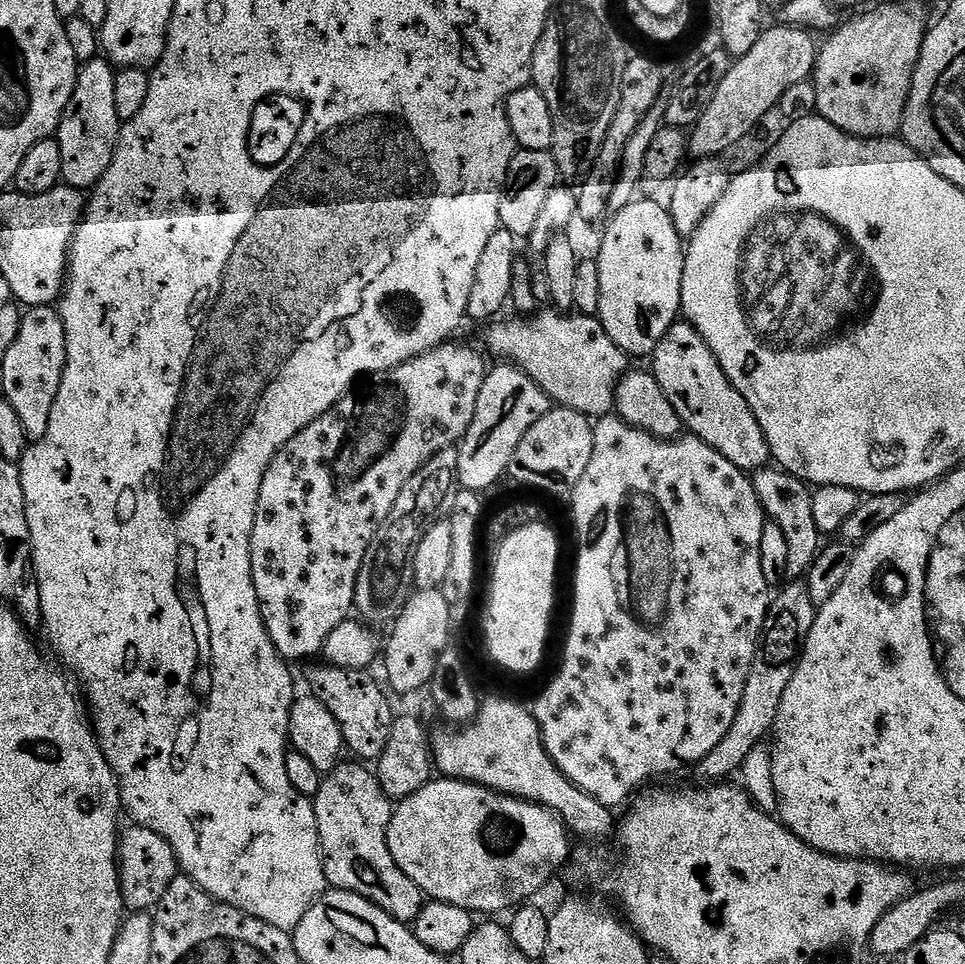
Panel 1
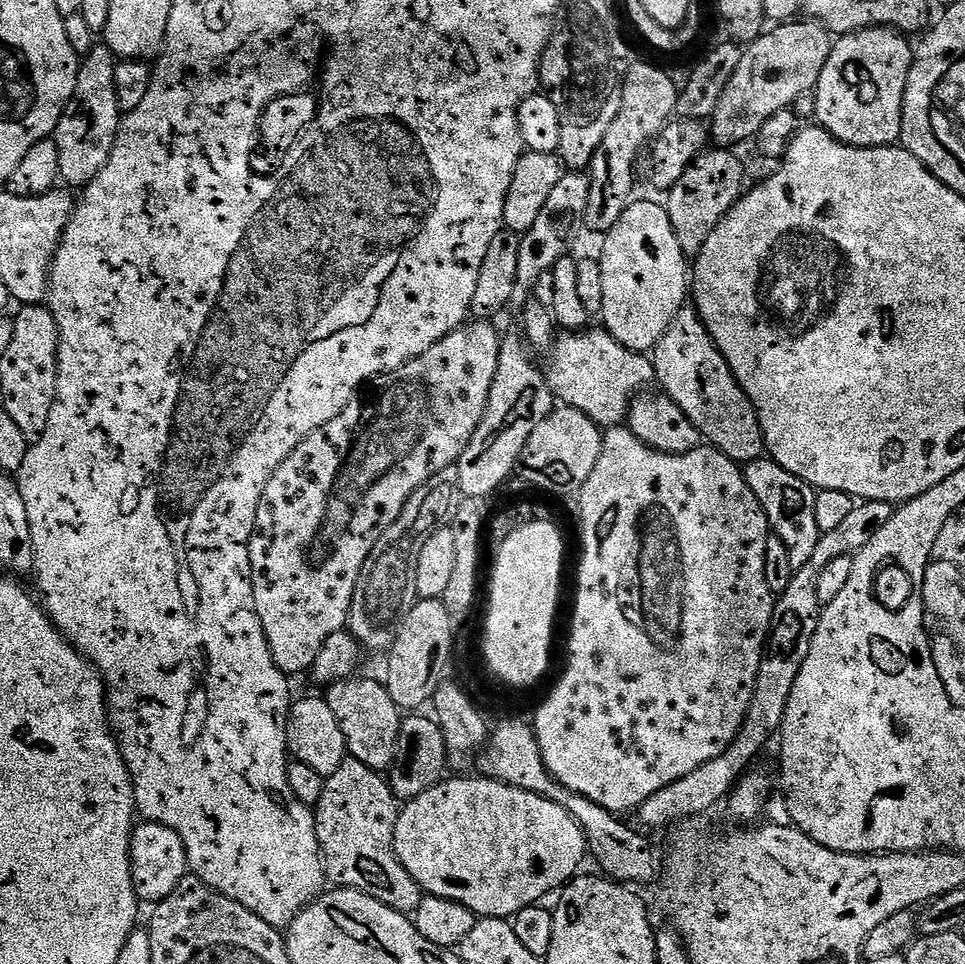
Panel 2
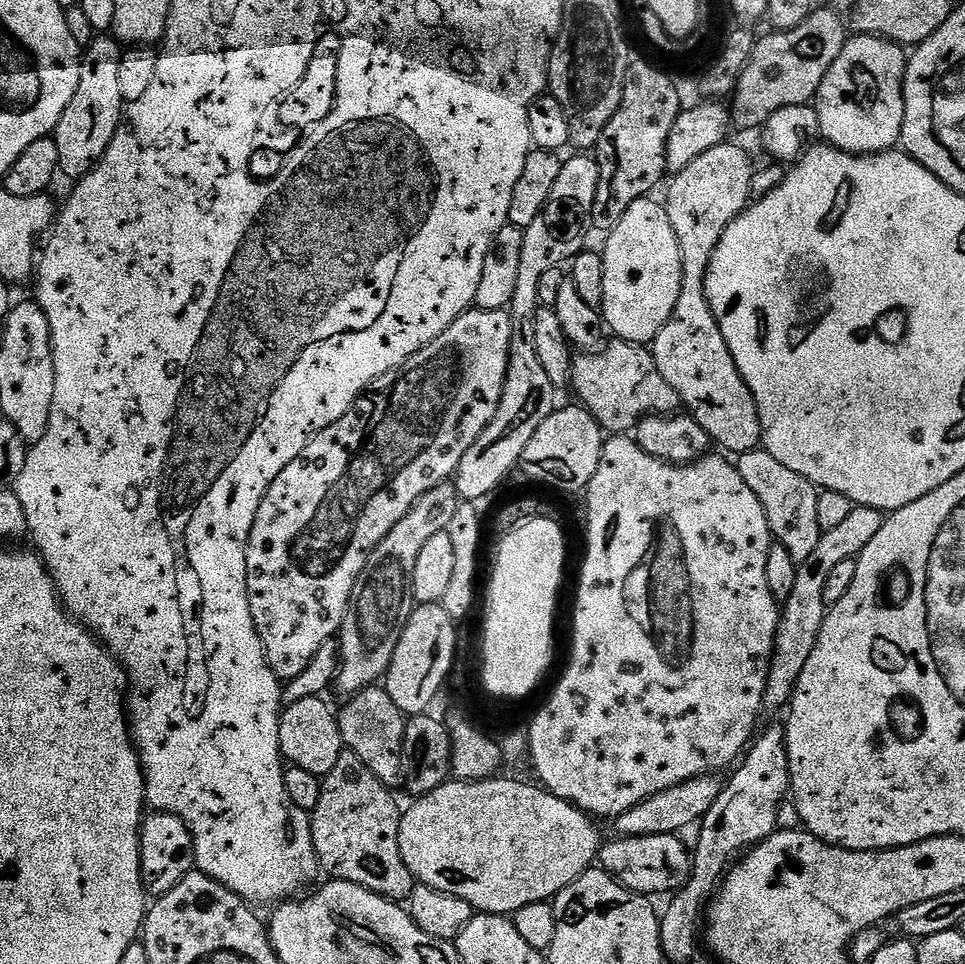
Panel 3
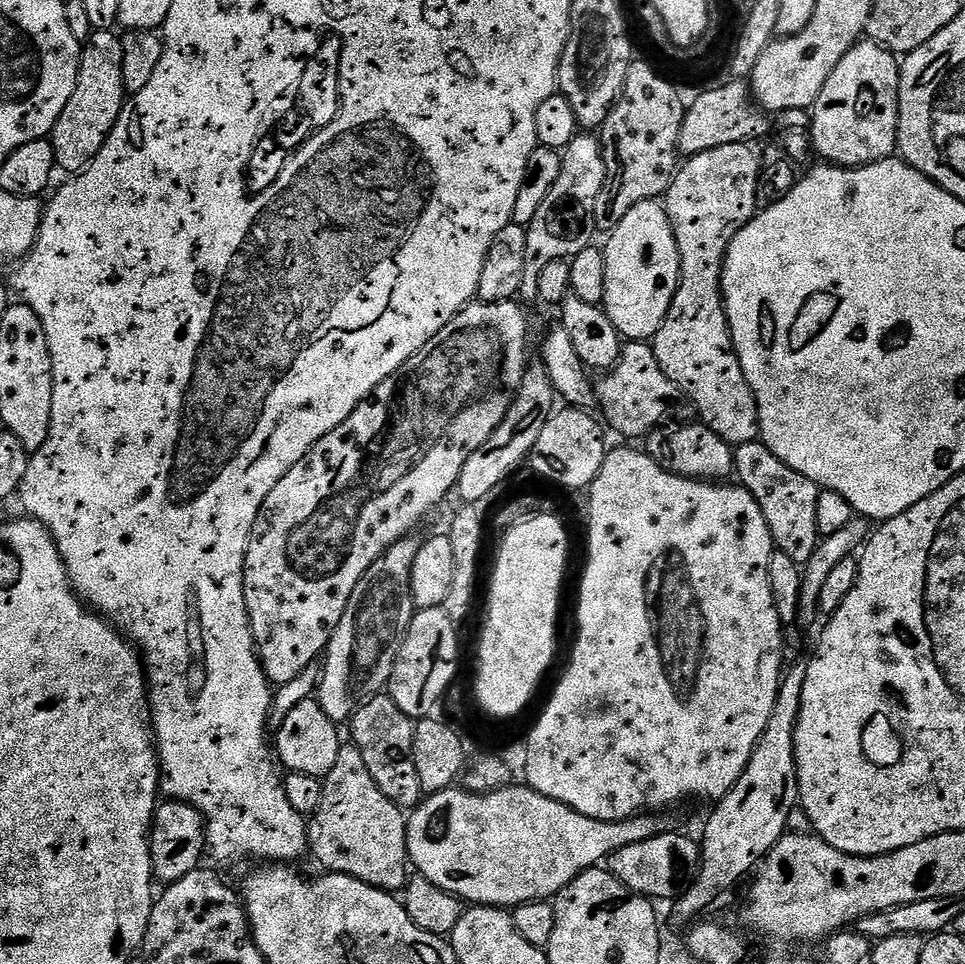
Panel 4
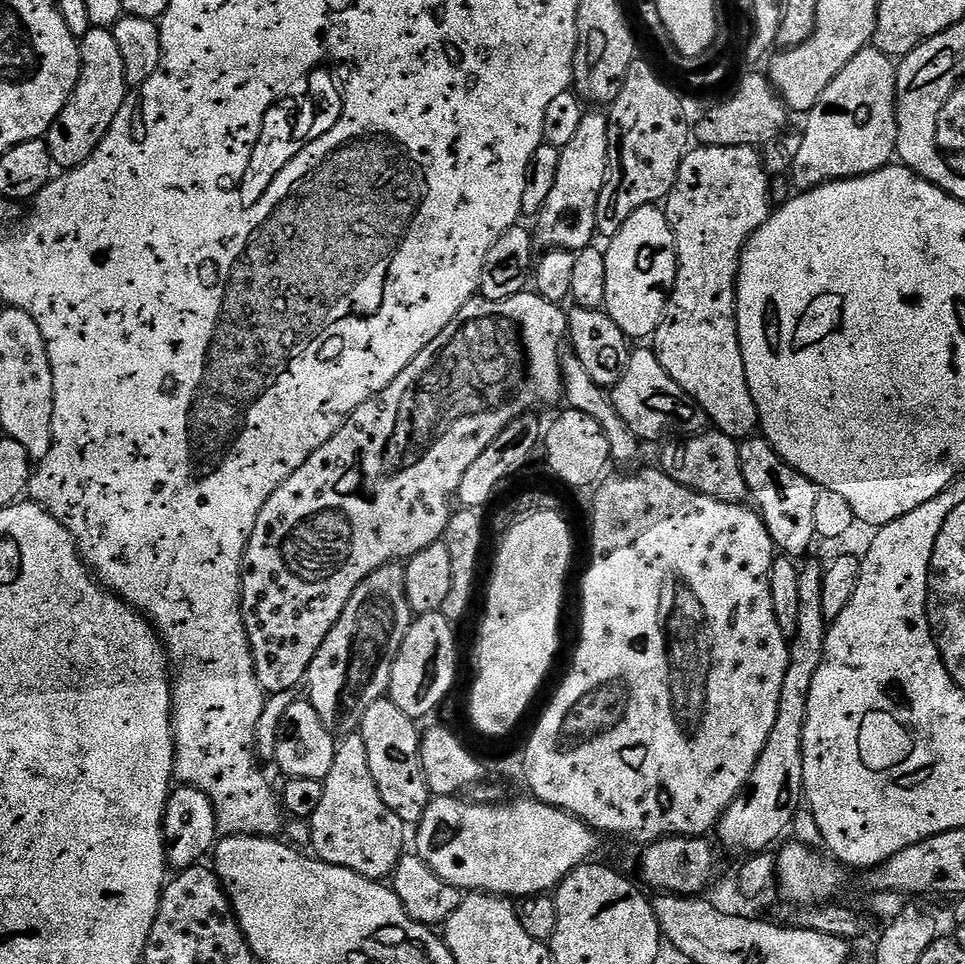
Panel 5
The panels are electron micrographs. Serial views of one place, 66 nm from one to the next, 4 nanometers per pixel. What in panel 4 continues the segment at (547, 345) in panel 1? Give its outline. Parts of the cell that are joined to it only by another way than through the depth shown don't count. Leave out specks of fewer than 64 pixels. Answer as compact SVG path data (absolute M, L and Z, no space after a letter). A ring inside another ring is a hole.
M625 343L616 367L601 376L604 377L600 381L597 379L594 384L598 412L603 423L620 436L644 438L665 422L688 422L693 419L692 405L682 390L678 390L678 386L666 378L662 366L658 366L658 358L651 343Z

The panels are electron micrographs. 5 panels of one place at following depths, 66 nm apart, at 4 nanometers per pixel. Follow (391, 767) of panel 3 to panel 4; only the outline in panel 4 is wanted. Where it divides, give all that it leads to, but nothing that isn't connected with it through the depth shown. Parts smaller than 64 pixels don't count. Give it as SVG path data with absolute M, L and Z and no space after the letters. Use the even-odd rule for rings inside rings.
M381 694L361 704L352 715L350 727L351 743L355 744L358 750L362 750L362 758L370 769L374 782L378 782L378 790L382 790L386 798L390 798L404 810L411 810L421 803L422 793L412 757L413 717L398 710L391 696Z

